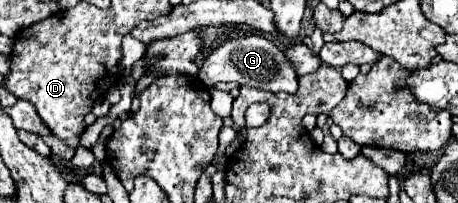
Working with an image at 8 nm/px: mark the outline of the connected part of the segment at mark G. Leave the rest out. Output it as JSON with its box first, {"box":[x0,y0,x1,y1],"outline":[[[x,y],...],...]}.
{"box":[198,33,298,93],"outline":[[[258,33],[238,35],[238,37],[224,41],[218,49],[212,51],[210,57],[204,59],[198,71],[198,77],[208,87],[212,87],[218,81],[234,81],[238,85],[250,85],[256,89],[272,91],[272,93],[278,93],[278,91],[296,93],[298,91],[298,73],[292,67],[292,63],[288,63],[284,51],[278,49],[274,41]]]}

